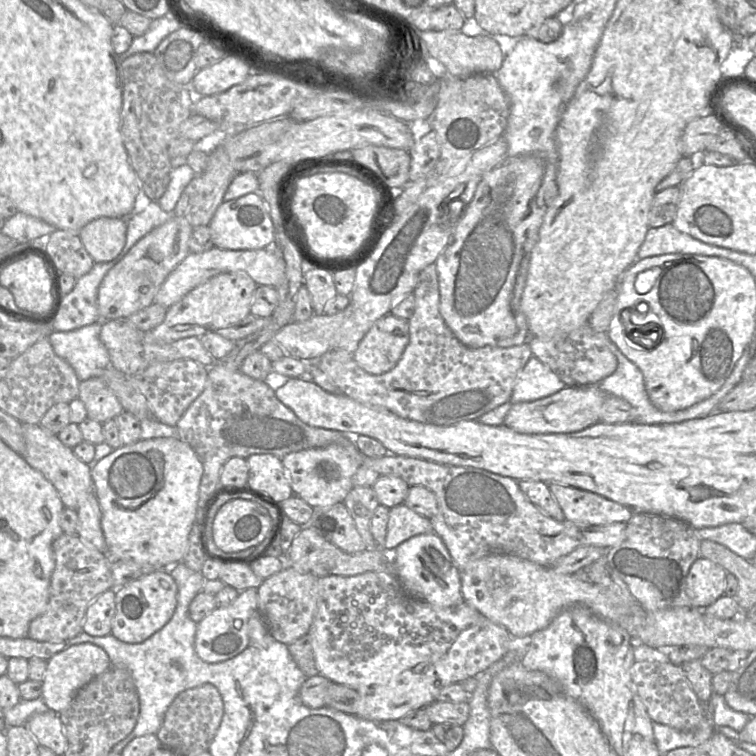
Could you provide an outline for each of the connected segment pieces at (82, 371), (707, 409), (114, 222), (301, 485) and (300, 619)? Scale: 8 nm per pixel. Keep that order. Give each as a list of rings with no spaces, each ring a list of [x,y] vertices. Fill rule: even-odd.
[[[102,322],[71,331],[52,331],[48,335],[54,353],[69,363],[80,382],[93,377],[101,377],[106,369],[111,368],[108,351],[99,337]]]
[[[612,342],[610,343],[610,350],[617,359],[617,368],[611,375],[607,376],[602,381],[600,381],[598,386],[607,395],[613,395],[621,399],[624,399],[631,405],[631,407],[634,410],[634,421],[628,423],[639,423],[646,425],[680,423],[695,418],[705,417],[713,413],[714,411],[716,411],[719,401],[742,380],[743,372],[747,364],[750,362],[749,351],[746,348],[741,357],[739,358],[739,360],[736,362],[731,374],[727,377],[722,386],[716,392],[714,392],[710,397],[686,409],[672,411],[672,412],[665,412],[657,409],[651,403],[645,389],[644,378],[641,370],[632,361],[627,359],[617,348],[617,346]]]
[[[99,217],[78,232],[94,263],[114,260],[126,243],[127,218]]]
[[[353,437],[329,444],[292,452],[282,458],[282,464],[294,495],[299,496],[311,507],[327,507],[343,503],[353,488],[352,477],[363,464],[364,456],[356,447]]]
[[[286,565],[280,572],[264,579],[257,589],[258,612],[264,618],[272,638],[290,644],[307,634],[318,603],[318,578]]]

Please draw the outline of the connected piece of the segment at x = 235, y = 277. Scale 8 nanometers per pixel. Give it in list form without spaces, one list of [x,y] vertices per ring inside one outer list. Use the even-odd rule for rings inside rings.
[[[245,272],[217,274],[195,287],[180,301],[167,309],[165,319],[152,330],[146,331],[146,343],[165,345],[191,336],[201,337],[205,333],[229,327],[248,314],[257,283]]]

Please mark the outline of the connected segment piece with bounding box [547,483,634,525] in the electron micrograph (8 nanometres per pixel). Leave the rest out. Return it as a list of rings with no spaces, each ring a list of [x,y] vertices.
[[[559,483],[547,484],[565,519],[576,524],[627,523],[634,514],[629,508],[599,494]]]

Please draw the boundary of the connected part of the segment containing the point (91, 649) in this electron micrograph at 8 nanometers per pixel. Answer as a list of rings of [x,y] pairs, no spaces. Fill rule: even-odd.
[[[86,642],[67,647],[47,661],[47,668],[42,680],[41,698],[48,708],[55,713],[65,710],[72,702],[75,694],[96,676],[110,668],[111,662],[101,647]]]

